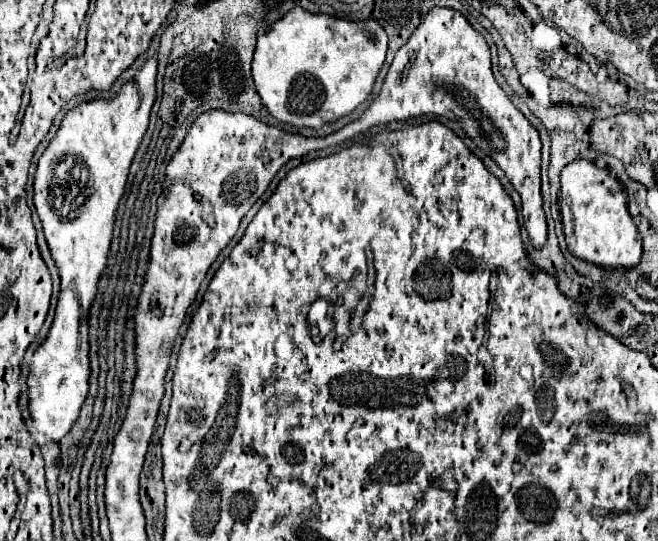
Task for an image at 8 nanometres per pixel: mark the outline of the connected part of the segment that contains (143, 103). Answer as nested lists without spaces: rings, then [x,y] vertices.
[[[149,58],[141,72],[127,82],[121,92],[111,100],[93,100],[87,104],[69,110],[61,122],[61,130],[51,140],[49,148],[39,160],[35,172],[35,208],[43,224],[51,256],[57,262],[61,274],[61,294],[59,306],[55,310],[55,322],[51,326],[45,342],[35,350],[31,372],[27,378],[29,384],[29,410],[35,420],[35,426],[51,440],[59,442],[75,426],[79,410],[89,392],[89,308],[97,296],[97,284],[107,268],[107,258],[113,240],[115,216],[119,202],[125,194],[129,168],[133,156],[147,132],[151,108],[155,104],[155,84],[157,84],[157,60]]]

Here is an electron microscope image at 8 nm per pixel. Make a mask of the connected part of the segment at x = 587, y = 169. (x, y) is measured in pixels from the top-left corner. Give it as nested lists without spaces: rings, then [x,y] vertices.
[[[589,160],[571,162],[571,166],[565,166],[561,172],[559,202],[563,202],[565,240],[573,256],[601,268],[633,268],[639,264],[641,236],[627,210],[627,194],[609,170]]]

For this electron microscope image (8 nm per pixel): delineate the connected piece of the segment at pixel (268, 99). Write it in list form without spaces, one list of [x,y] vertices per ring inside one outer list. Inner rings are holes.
[[[297,6],[297,10],[285,14],[281,22],[275,22],[267,32],[259,34],[253,54],[253,80],[263,106],[279,122],[293,128],[321,130],[329,122],[351,114],[371,96],[377,74],[385,62],[385,52],[387,34],[379,22],[347,22],[327,14],[309,14]]]

